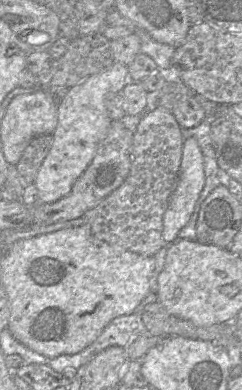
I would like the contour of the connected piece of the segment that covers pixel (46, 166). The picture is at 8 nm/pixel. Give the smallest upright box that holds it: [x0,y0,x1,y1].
[34,62,129,203]

